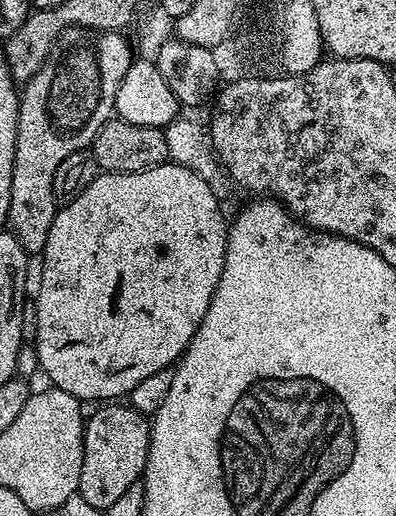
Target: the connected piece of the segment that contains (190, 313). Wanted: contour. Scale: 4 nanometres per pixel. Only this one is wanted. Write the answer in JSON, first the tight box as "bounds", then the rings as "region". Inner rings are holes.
{"bounds":[35,162,229,402],"region":[[[166,162],[155,166],[151,170],[143,170],[142,172],[101,172],[91,182],[91,186],[87,186],[87,190],[83,190],[83,194],[79,194],[79,198],[75,198],[75,202],[58,207],[55,214],[55,222],[51,222],[51,234],[47,234],[47,246],[45,251],[40,253],[41,260],[41,281],[37,284],[37,294],[35,301],[38,310],[38,336],[35,341],[35,347],[39,354],[39,362],[41,363],[40,371],[49,375],[48,383],[54,388],[62,388],[67,394],[76,396],[82,402],[88,400],[101,400],[97,402],[113,402],[118,398],[128,397],[131,390],[135,390],[135,386],[139,386],[139,382],[143,382],[143,378],[155,374],[159,370],[176,365],[181,359],[181,355],[188,348],[191,338],[195,338],[195,330],[199,330],[199,322],[203,322],[203,314],[207,314],[207,306],[211,306],[211,298],[215,294],[215,290],[219,286],[219,274],[223,274],[223,262],[225,261],[225,251],[227,250],[227,238],[229,237],[229,229],[227,227],[227,216],[221,213],[222,201],[212,192],[211,186],[207,184],[197,172],[174,162]]]}

